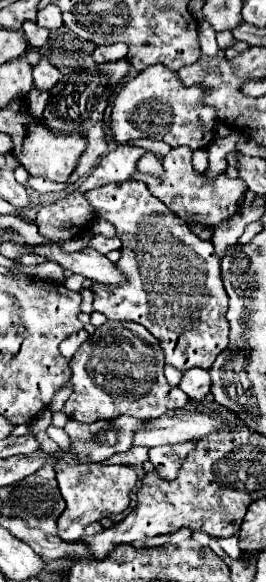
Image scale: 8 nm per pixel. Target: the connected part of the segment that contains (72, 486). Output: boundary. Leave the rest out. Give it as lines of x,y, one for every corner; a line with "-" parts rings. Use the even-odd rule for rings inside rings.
85,462
85,464
55,464
57,482
61,496
65,500
65,510
57,518
57,536
65,542
77,542
85,530
85,526
99,522
105,516
119,514
129,508
129,492
137,486
137,474
129,466
115,466
115,464
99,464
99,462

